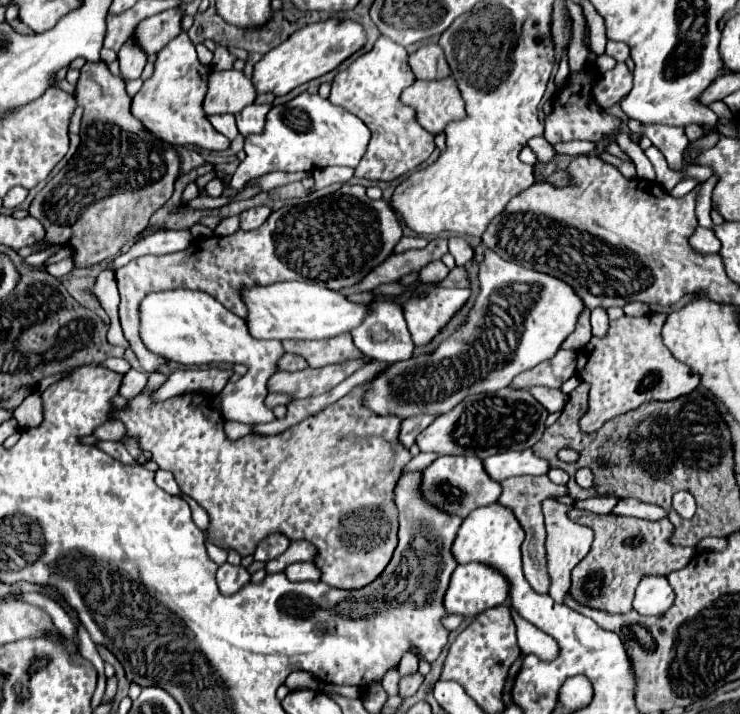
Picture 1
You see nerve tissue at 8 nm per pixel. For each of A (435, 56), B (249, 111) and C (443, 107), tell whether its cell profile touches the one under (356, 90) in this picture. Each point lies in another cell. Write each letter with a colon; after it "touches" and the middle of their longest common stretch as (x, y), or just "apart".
A: touches (410, 67)
B: apart
C: touches (413, 109)

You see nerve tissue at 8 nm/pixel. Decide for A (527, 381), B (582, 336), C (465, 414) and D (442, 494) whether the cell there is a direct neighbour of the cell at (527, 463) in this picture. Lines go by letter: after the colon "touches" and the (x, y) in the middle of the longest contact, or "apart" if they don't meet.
A: apart
B: apart
C: touches (507, 451)
D: touches (488, 473)

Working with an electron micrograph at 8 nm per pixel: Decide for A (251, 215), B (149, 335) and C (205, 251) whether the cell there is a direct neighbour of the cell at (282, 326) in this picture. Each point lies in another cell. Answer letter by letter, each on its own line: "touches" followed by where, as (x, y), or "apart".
A: apart
B: touches (255, 337)
C: touches (275, 283)

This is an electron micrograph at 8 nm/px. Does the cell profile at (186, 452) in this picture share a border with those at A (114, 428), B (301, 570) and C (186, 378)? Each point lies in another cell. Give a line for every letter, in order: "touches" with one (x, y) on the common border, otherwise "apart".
A: touches (122, 423)
B: touches (318, 569)
C: touches (177, 395)

